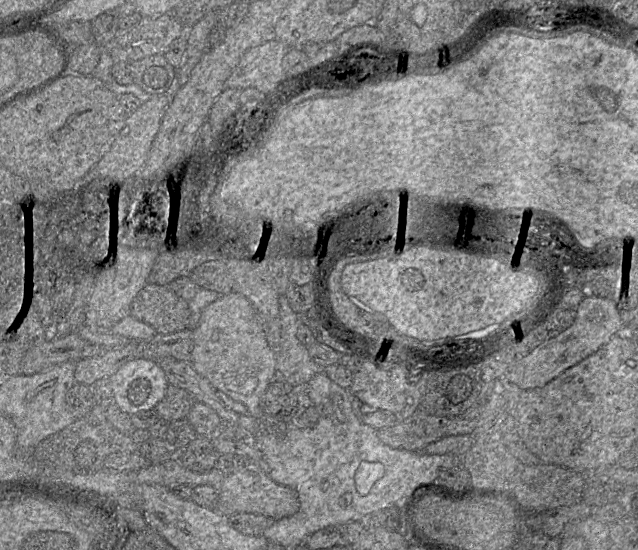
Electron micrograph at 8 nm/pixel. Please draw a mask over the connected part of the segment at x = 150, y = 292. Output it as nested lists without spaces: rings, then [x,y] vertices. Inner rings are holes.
[[[146,284],[133,300],[130,315],[153,327],[158,334],[172,334],[188,328],[189,301],[177,296],[168,286]]]

